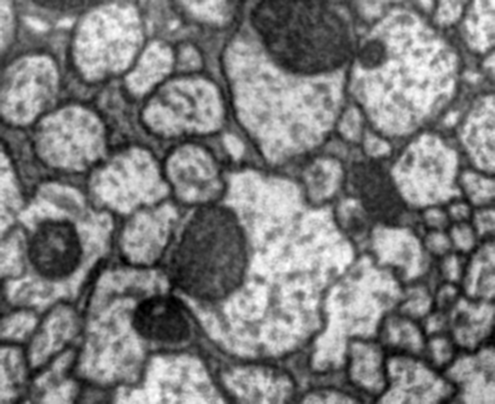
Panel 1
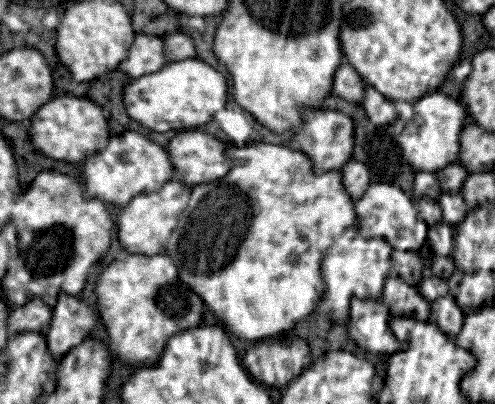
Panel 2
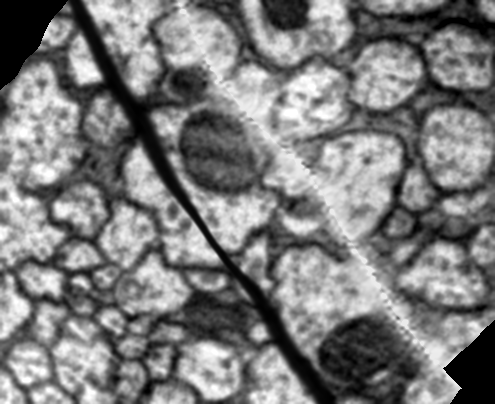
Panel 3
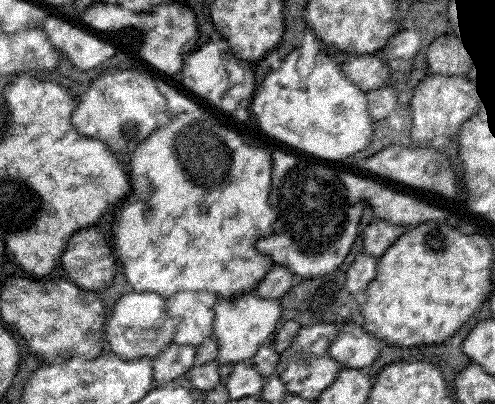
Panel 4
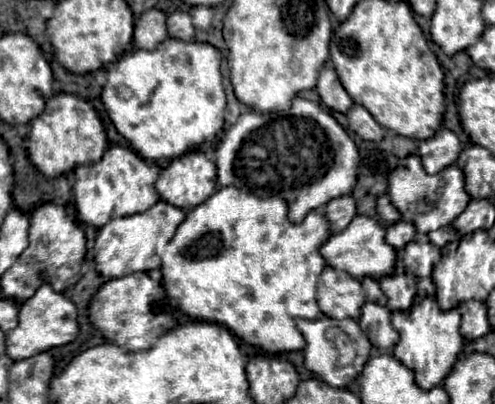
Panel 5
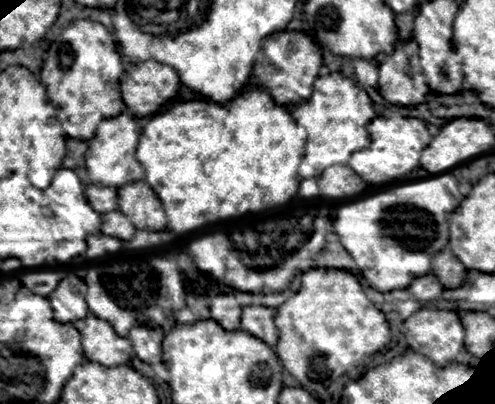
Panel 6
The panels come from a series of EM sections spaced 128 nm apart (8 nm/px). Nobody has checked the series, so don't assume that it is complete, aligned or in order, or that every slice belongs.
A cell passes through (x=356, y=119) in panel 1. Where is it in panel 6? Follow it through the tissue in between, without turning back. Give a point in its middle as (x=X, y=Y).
(x=259, y=322)

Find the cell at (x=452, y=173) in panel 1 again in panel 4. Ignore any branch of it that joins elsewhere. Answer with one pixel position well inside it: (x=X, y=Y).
(x=354, y=347)

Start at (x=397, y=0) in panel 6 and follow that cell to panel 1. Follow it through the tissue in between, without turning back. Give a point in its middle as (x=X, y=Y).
(x=18, y=326)

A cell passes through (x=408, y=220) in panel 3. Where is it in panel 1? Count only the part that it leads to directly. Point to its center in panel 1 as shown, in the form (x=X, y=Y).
(x=189, y=58)

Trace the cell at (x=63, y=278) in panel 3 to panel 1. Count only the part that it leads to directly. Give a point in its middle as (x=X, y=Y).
(x=440, y=353)

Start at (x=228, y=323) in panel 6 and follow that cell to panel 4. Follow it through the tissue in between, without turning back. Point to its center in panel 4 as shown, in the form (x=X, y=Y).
(x=362, y=271)

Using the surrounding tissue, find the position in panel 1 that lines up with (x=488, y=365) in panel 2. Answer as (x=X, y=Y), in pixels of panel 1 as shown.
(x=475, y=402)

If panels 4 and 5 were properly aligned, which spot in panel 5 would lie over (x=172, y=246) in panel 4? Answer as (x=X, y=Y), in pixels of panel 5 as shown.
(x=271, y=298)

